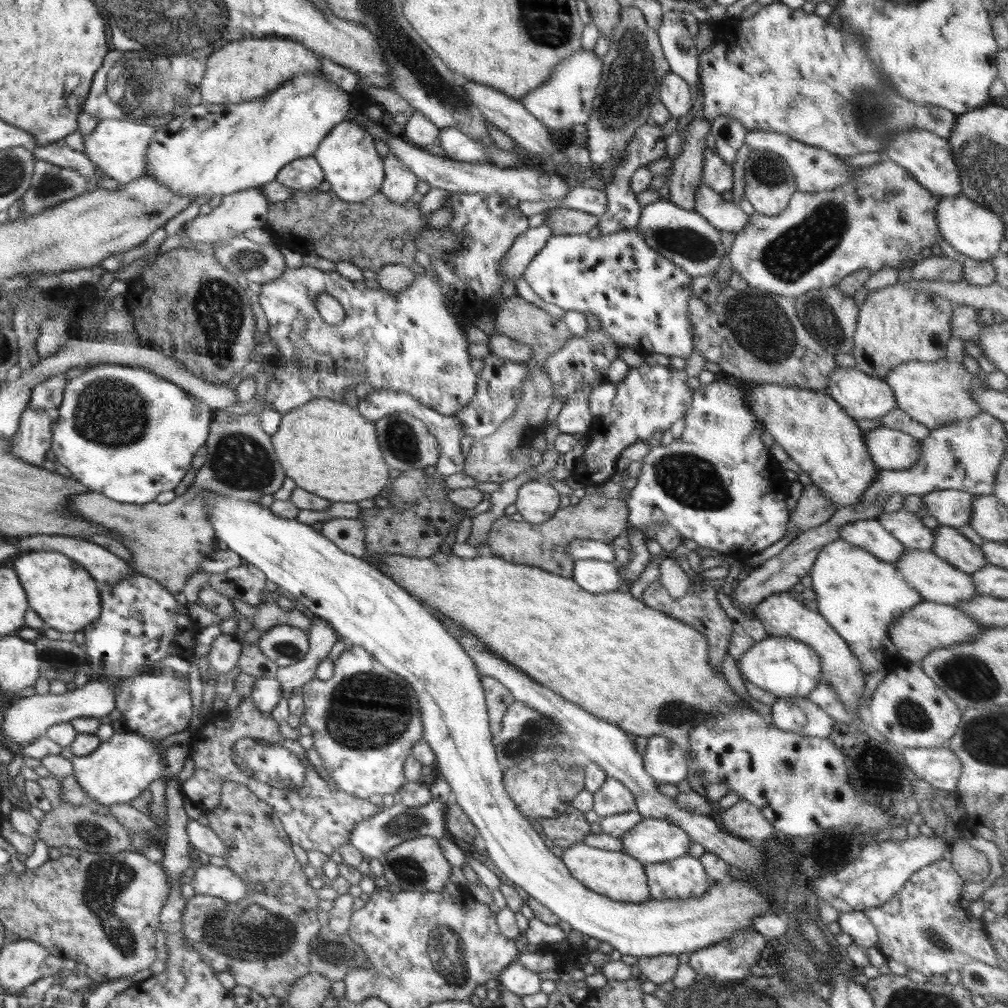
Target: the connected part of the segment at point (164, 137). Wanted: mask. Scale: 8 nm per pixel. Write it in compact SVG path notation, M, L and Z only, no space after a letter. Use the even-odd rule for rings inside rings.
M299 74L253 101L233 105L200 103L157 127L150 140L148 174L182 196L229 195L260 187L298 158L313 156L330 129L346 121L349 93L315 74Z

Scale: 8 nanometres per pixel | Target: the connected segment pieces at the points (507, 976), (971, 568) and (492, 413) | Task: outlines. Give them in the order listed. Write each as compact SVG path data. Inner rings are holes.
M517 960L510 963L498 976L500 988L505 988L518 996L540 992L541 982L538 973L528 970Z
M936 527L931 551L969 575L988 564L983 550L955 527Z
M489 353L484 358L484 367L480 374L477 374L476 392L468 401L468 404L456 411L456 419L464 427L463 433L471 436L476 441L490 436L498 430L504 420L508 420L515 409L516 403L521 397L521 384L529 375L525 363L515 363L494 353Z

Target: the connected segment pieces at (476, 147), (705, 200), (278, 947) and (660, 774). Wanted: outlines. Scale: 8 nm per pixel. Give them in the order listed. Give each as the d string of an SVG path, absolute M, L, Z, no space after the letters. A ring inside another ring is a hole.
M454 127L439 129L438 145L448 159L460 162L486 162L488 156L484 143L468 138L461 130Z
M705 183L695 193L695 210L722 232L738 234L750 222L750 215L745 214L734 202L723 200Z
M225 782L223 784L219 799L220 802L213 809L205 811L204 814L208 819L208 826L226 845L227 853L223 856L224 860L226 860L226 866L230 870L233 870L234 874L237 874L245 882L245 885L249 888L249 890L256 888L257 884L261 885L261 889L259 891L252 891L249 899L242 898L238 901L238 903L236 903L236 905L232 905L232 903L228 903L228 901L224 901L210 895L194 895L190 898L190 900L188 900L186 910L183 912L183 919L181 920L183 933L185 938L189 941L189 944L194 947L194 950L197 950L200 953L200 958L208 964L208 966L211 966L217 973L228 972L228 974L232 974L232 976L234 976L234 980L236 980L236 984L253 988L256 992L258 992L258 994L266 999L269 996L277 996L283 1000L289 994L293 982L299 978L302 978L309 972L311 942L319 936L321 931L320 922L316 912L319 904L317 891L310 885L308 878L303 873L303 868L296 860L296 857L291 849L293 842L286 834L279 816L275 812L274 808L269 805L269 803L262 802L262 799L258 798L247 785L242 786L242 783L239 782Z
M654 735L647 737L644 771L658 783L677 783L688 776L689 763L686 750L669 738Z

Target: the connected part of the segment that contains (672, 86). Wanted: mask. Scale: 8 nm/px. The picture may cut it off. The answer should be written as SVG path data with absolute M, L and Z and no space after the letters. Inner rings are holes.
M672 71L662 78L659 97L659 101L674 118L686 116L692 108L692 94L688 83Z

